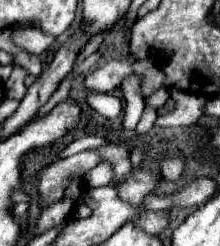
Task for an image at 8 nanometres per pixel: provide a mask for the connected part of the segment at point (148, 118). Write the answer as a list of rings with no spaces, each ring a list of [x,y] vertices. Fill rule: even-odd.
[[[144,98],[145,107],[141,116],[139,123],[137,124],[135,131],[138,135],[148,132],[154,125],[158,115],[156,110],[150,108],[147,104],[147,98]]]

